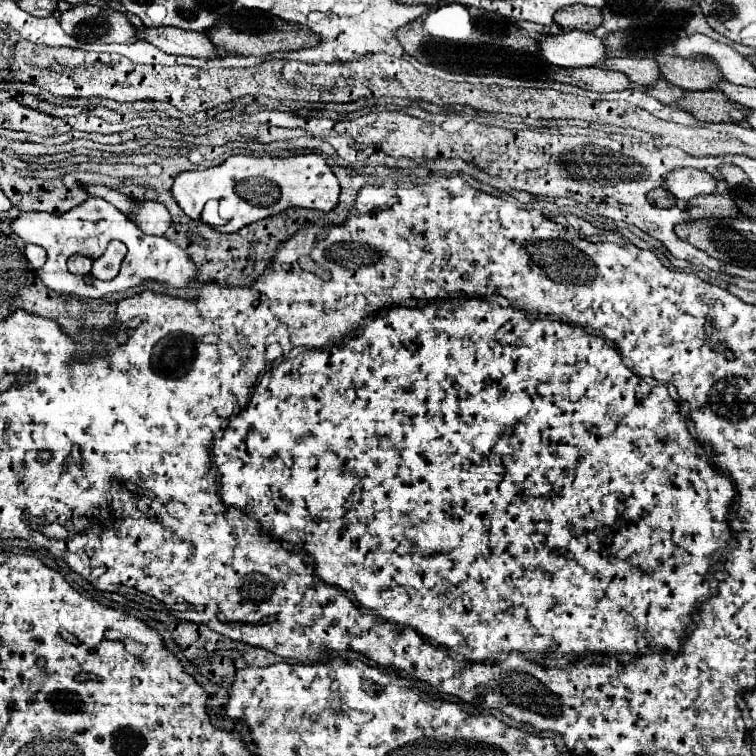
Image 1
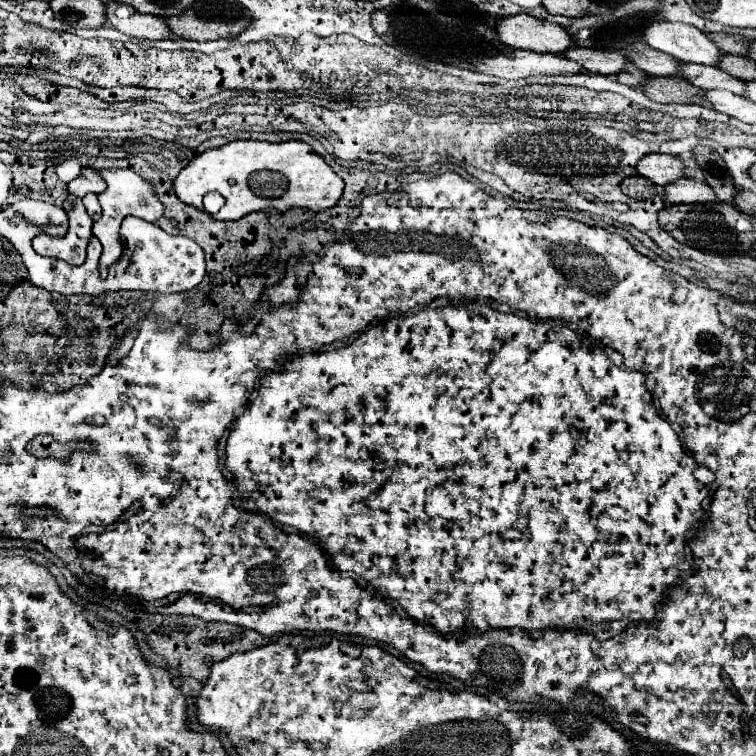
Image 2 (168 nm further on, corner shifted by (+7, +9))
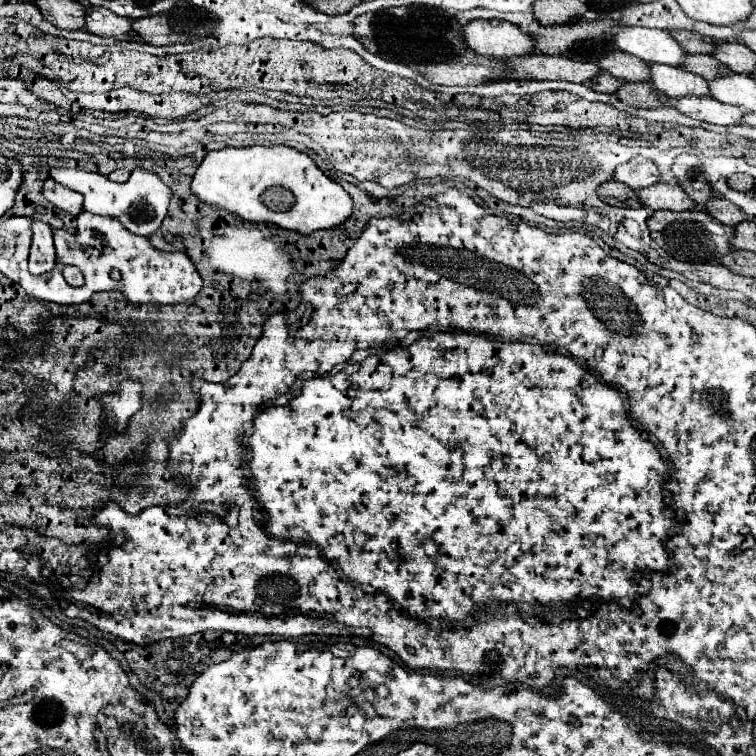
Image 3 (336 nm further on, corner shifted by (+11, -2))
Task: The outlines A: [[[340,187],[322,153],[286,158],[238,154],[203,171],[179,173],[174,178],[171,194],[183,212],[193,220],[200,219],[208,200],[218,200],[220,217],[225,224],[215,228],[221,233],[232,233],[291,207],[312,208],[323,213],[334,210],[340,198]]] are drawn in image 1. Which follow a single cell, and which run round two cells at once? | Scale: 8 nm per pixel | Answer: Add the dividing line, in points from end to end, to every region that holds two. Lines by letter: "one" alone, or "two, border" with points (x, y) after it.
A: one

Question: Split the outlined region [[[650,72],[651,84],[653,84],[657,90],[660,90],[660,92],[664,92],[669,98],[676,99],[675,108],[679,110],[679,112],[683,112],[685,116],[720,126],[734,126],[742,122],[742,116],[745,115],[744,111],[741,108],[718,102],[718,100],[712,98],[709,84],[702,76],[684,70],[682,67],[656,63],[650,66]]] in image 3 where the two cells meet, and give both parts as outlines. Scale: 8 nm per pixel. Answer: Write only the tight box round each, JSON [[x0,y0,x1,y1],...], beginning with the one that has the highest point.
[[650,63,710,98],[675,95,745,126]]

